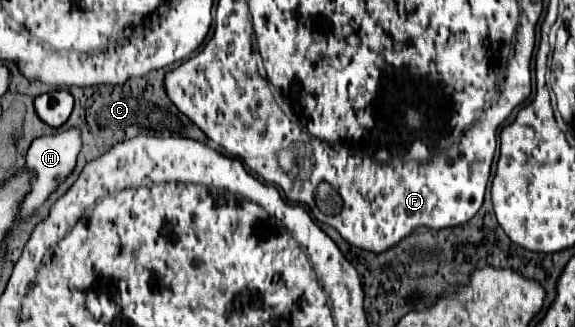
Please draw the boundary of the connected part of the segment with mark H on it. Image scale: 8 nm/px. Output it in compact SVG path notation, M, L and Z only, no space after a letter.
M76 128L64 132L64 134L52 134L52 136L42 136L42 138L36 138L30 148L28 148L28 154L26 154L26 168L32 170L36 176L30 180L30 192L24 196L22 200L22 206L20 206L20 212L22 212L22 218L34 214L34 210L48 198L50 192L56 190L58 186L58 180L66 180L70 176L70 172L74 170L76 166L76 156L80 152L80 132Z

